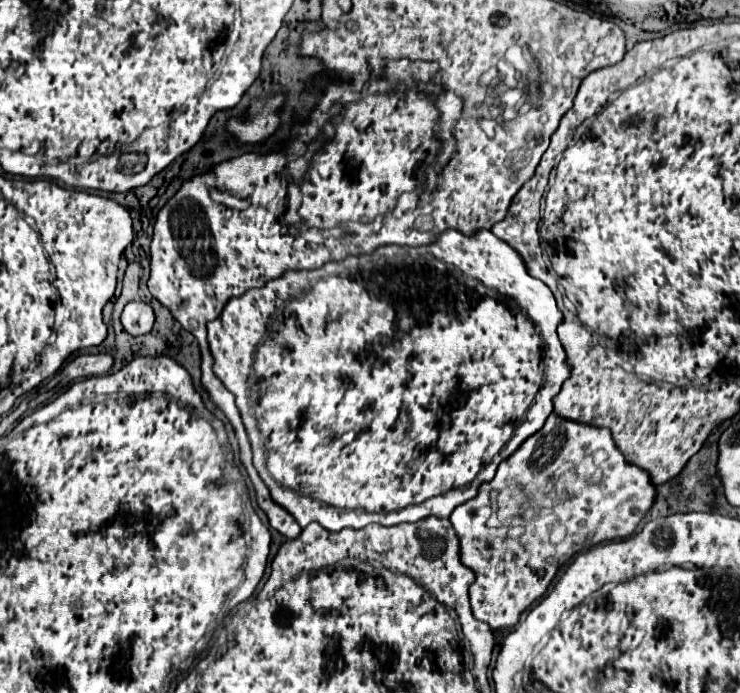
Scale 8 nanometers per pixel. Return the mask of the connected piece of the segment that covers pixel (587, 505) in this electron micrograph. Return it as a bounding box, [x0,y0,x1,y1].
[449,412,657,630]

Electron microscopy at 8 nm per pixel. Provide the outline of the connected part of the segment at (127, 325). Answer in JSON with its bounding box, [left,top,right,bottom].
[121,300,155,336]

